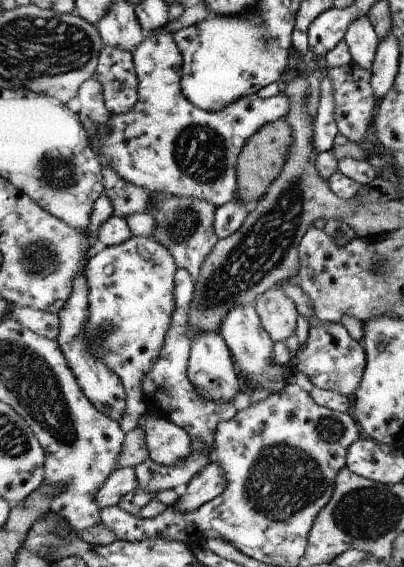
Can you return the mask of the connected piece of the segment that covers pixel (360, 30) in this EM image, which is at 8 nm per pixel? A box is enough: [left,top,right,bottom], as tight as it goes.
[343,16,379,73]

